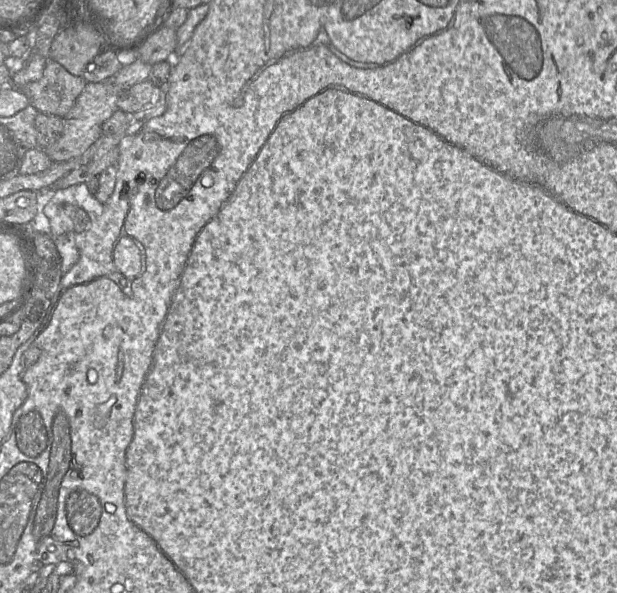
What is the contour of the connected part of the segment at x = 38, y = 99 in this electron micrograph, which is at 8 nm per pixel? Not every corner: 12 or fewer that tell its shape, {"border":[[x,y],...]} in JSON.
{"border":[[48,58],[20,89],[39,112],[64,118],[87,82]]}

